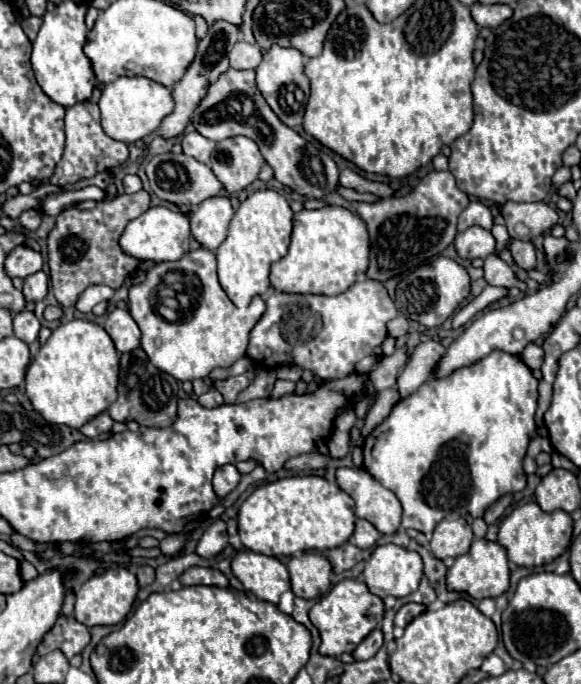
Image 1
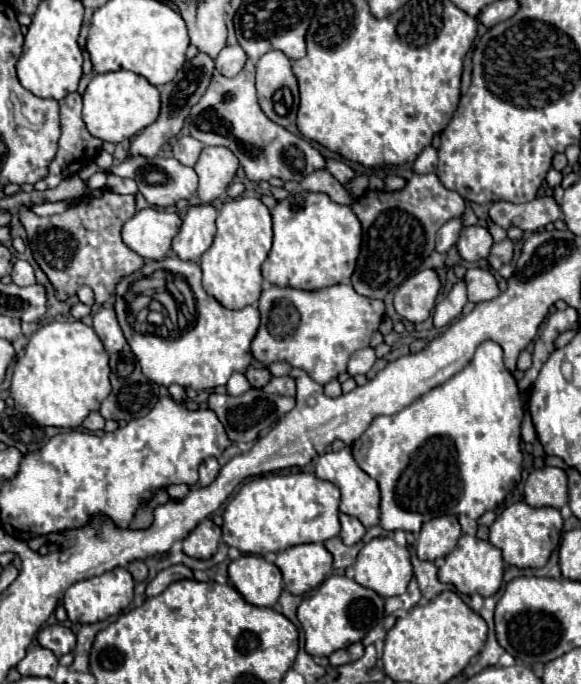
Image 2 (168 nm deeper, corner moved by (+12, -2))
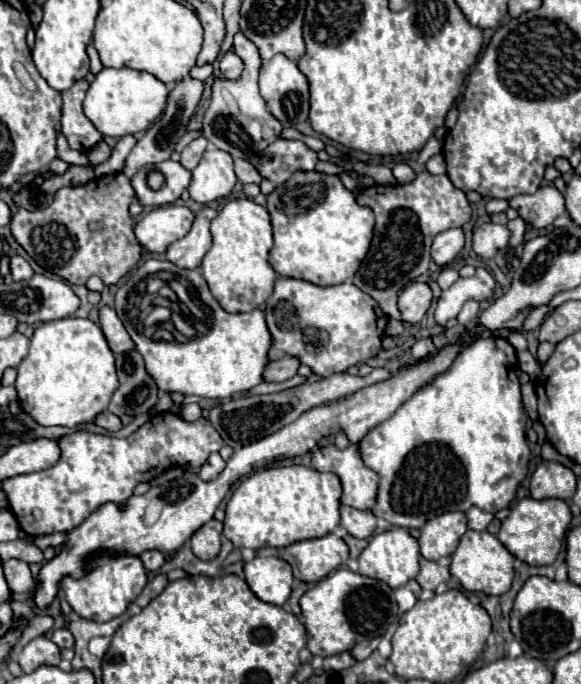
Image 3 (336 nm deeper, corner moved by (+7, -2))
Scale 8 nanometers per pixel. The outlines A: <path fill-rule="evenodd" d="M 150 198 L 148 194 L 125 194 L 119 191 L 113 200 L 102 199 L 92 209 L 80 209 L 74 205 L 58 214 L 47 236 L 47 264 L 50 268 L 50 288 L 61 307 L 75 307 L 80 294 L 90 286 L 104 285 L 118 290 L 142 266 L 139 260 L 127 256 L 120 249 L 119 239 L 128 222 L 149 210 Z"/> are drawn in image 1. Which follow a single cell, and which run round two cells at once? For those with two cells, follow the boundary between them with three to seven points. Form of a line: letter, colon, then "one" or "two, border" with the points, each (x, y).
A: one

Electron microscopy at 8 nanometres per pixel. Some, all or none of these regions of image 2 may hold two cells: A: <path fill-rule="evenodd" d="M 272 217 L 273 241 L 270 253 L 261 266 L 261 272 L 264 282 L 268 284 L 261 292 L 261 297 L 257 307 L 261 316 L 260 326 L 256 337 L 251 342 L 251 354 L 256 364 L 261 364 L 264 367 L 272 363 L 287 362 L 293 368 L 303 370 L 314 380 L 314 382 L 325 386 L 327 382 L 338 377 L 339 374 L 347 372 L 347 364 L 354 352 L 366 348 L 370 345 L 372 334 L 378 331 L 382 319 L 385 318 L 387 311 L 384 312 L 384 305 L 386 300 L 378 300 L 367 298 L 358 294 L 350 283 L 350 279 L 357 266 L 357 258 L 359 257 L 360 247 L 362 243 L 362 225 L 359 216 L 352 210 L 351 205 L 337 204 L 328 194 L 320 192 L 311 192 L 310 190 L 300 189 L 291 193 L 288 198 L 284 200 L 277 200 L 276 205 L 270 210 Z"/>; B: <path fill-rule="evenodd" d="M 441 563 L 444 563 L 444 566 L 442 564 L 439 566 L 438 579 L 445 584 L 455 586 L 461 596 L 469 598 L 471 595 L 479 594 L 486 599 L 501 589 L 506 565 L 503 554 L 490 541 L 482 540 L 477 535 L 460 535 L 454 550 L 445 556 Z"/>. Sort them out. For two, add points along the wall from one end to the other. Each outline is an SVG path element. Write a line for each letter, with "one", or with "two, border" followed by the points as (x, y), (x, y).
A: two, border (349, 282), (334, 283), (319, 289), (301, 289), (289, 285), (268, 284)
B: one

